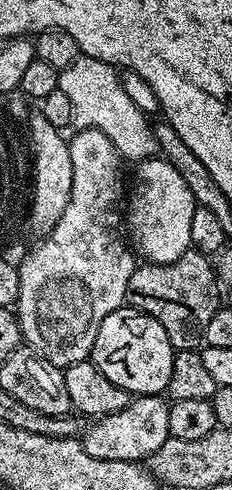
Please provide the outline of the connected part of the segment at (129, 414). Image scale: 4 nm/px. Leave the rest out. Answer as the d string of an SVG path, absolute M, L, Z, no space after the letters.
M160 395L139 396L130 399L129 405L110 416L102 416L94 419L93 424L83 432L83 443L87 454L91 454L93 460L110 460L111 462L123 462L132 460L134 462L145 462L163 442L170 438L167 426L167 414L169 404L161 401Z

